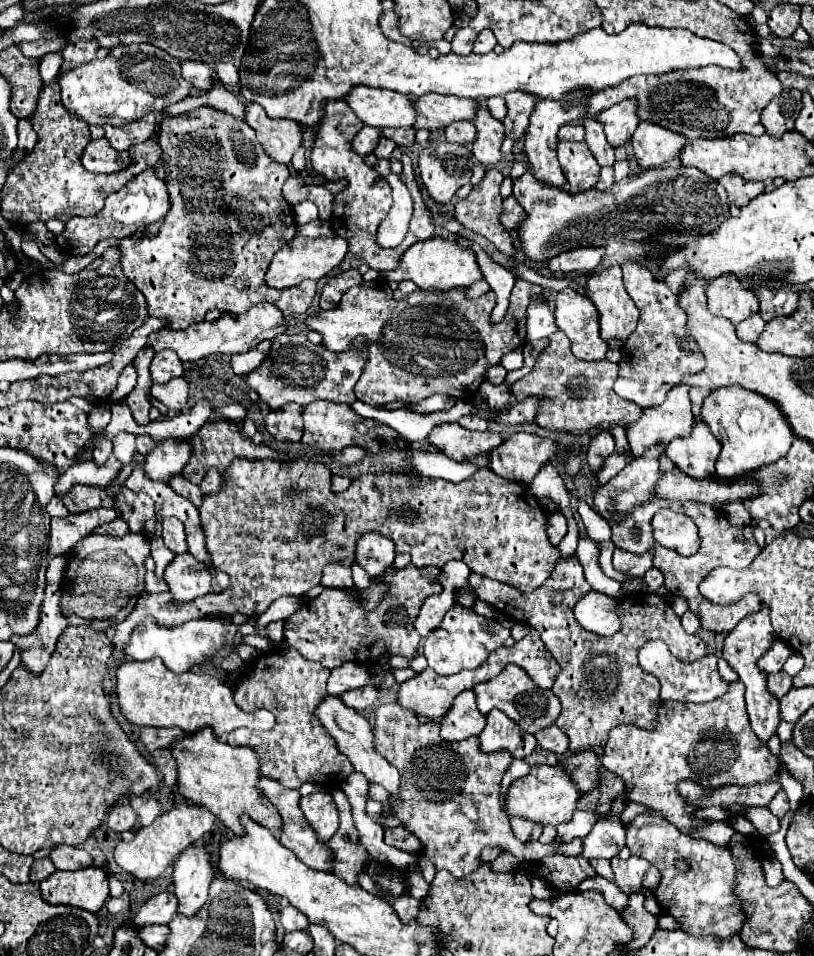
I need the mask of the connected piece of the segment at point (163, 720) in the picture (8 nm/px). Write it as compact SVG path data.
M150 658L146 662L124 662L116 670L116 696L122 714L136 726L170 728L176 726L184 732L196 732L202 726L210 726L218 738L230 734L236 728L270 730L274 728L274 714L268 710L256 710L252 714L242 712L232 696L232 688L210 674L184 672L174 674L164 668L162 660Z

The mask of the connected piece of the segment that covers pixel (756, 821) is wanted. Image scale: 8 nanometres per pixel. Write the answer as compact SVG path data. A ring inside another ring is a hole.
M760 806L748 808L748 820L758 828L760 834L772 834L780 830L780 820L768 808Z

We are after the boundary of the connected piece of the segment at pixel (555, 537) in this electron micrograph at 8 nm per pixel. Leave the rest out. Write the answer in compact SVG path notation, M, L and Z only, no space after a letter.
M554 512L554 514L548 514L548 524L546 524L546 534L548 534L548 540L556 546L568 532L568 524L566 524L566 518L560 514L560 512Z

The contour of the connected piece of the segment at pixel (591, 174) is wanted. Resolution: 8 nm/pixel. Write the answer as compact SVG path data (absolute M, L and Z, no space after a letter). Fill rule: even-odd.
M558 142L558 158L566 176L566 192L580 194L594 188L600 166L586 148L586 142Z

